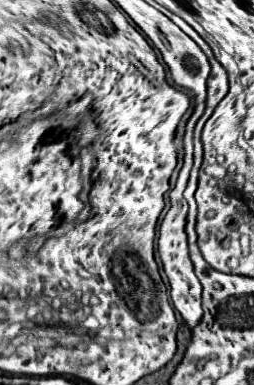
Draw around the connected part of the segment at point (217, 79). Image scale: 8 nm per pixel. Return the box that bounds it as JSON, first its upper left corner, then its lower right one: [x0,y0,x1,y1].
[193,32,229,130]

